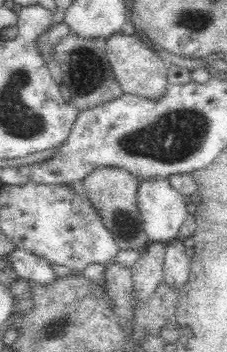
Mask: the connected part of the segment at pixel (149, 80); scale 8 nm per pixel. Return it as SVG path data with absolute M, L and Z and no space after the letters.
M125 30L107 38L105 45L115 79L123 93L144 97L145 99L159 99L167 93L169 85L167 69L169 64L161 60L152 49L147 48L145 41L137 39L135 35L129 35L128 31Z

